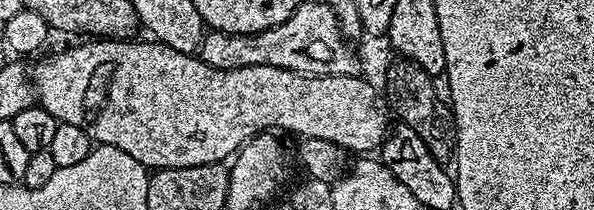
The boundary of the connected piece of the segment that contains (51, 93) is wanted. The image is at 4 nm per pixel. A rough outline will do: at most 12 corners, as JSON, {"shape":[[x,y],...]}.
{"shape":[[147,39],[34,69],[38,104],[145,169],[285,129],[372,155],[363,76],[219,69]]}

